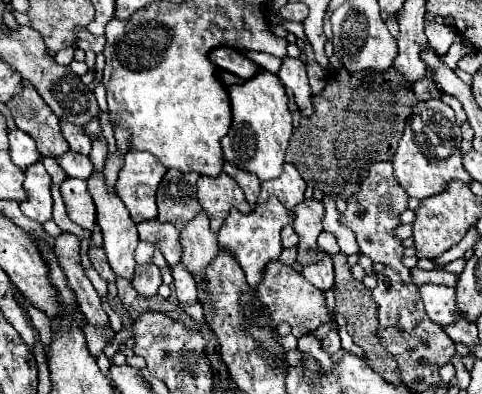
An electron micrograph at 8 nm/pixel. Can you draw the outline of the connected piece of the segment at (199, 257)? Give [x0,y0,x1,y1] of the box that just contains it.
[182,211,218,283]

